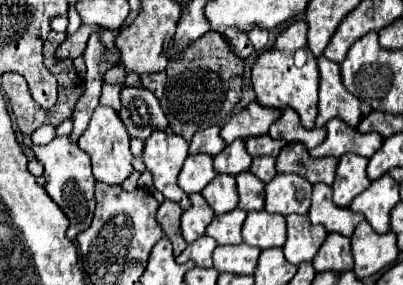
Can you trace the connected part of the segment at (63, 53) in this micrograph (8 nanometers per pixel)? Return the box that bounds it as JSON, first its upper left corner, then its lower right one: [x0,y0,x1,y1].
[57,25,99,59]

